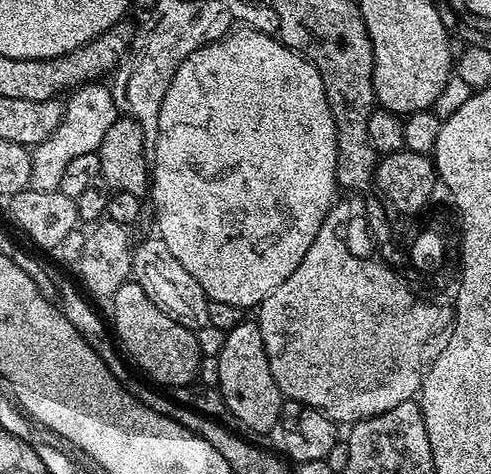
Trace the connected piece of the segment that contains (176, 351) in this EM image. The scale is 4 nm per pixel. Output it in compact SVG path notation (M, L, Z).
M133 280L121 284L121 288L117 288L115 295L109 299L109 306L112 316L115 317L113 334L122 353L132 363L135 361L152 383L160 382L155 384L178 388L196 381L200 373L201 355L195 331L177 324L173 316L161 312L161 308L157 308L157 304L153 304L153 300L145 296L145 288L141 288L141 284Z

